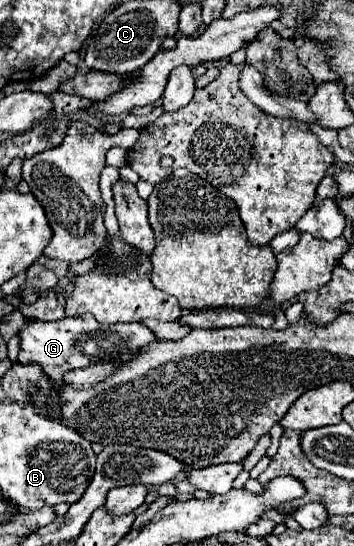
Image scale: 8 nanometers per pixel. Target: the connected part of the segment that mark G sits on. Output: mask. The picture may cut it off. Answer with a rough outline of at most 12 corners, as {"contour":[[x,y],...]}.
{"contour":[[91,314],[29,322],[19,362],[69,370],[129,362],[155,334]]}

